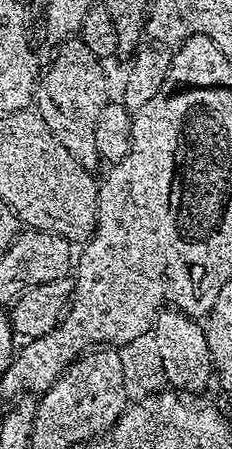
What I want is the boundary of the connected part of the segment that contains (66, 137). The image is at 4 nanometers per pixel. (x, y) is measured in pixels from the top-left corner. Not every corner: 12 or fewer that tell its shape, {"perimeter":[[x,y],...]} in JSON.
{"perimeter":[[82,39],[54,53],[36,89],[44,126],[97,169],[106,76]]}

